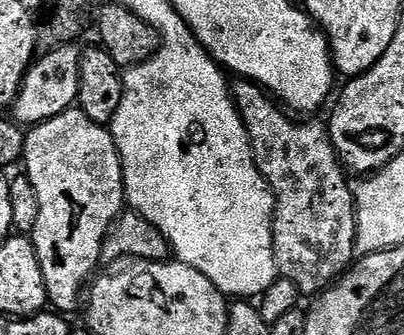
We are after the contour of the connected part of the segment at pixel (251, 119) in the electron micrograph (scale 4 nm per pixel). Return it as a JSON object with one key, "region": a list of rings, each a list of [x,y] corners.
{"region":[[[245,79],[235,80],[230,85],[230,96],[234,99],[234,106],[238,112],[238,118],[244,123],[244,127],[248,131],[248,139],[254,152],[256,167],[260,171],[260,175],[264,175],[264,179],[270,185],[270,190],[274,193],[273,251],[275,270],[279,276],[288,279],[289,282],[295,283],[301,296],[319,296],[333,285],[343,273],[349,270],[356,255],[355,239],[358,235],[358,212],[354,206],[354,191],[351,182],[346,182],[348,173],[343,166],[342,158],[339,157],[338,152],[334,149],[329,128],[323,122],[321,125],[320,122],[314,121],[318,119],[295,119],[275,98],[271,97],[262,86],[256,84],[254,81]]]}

